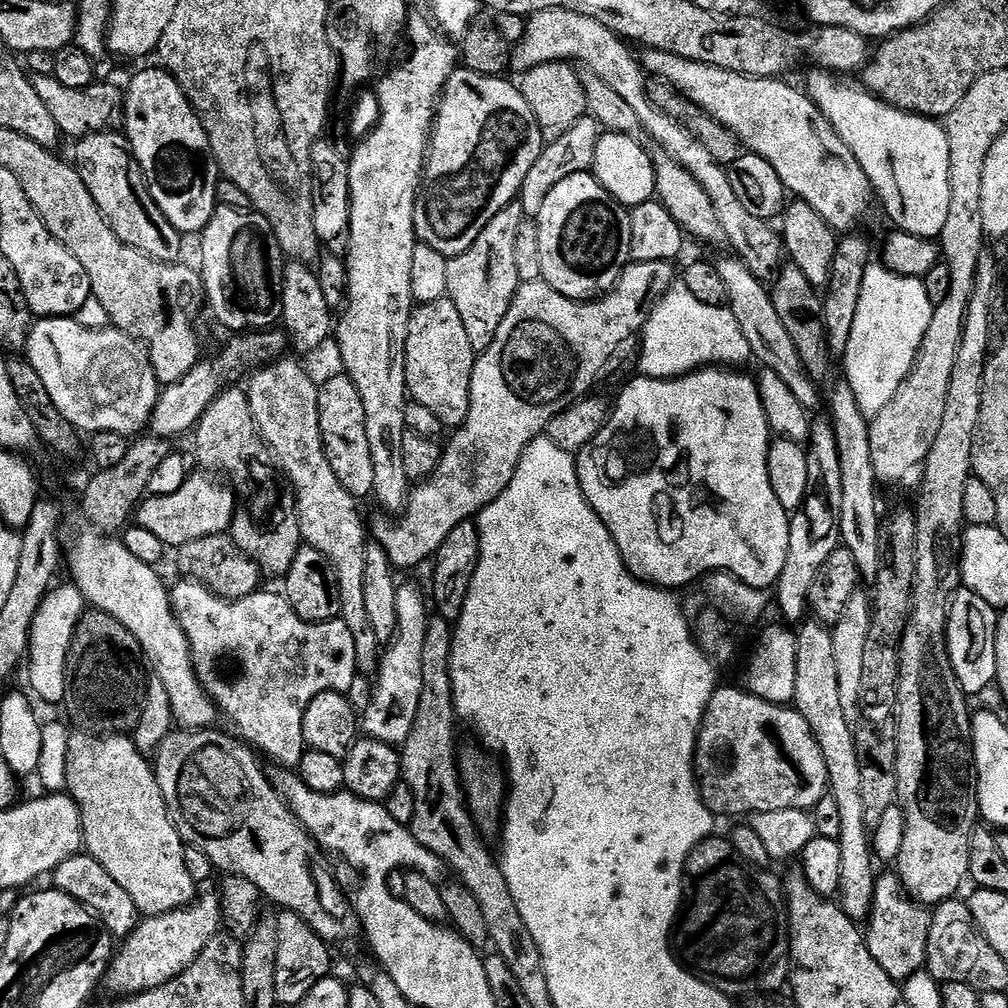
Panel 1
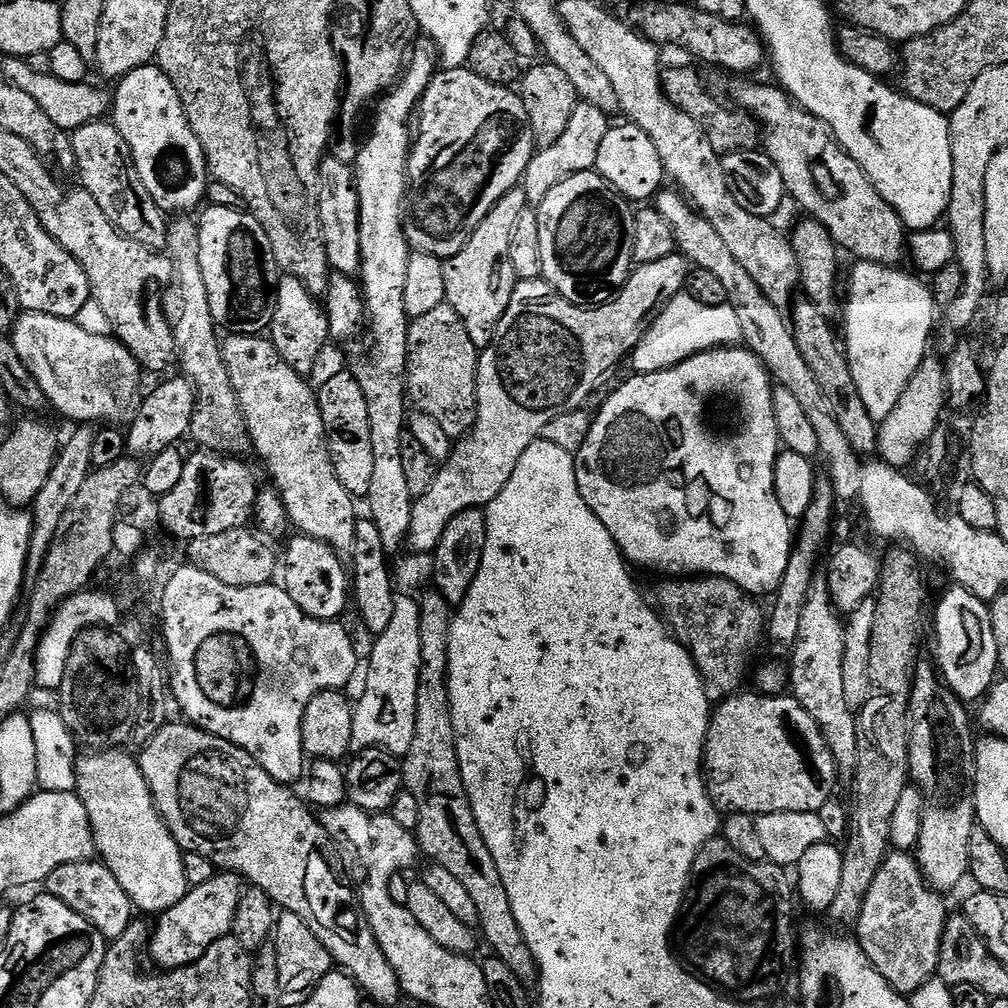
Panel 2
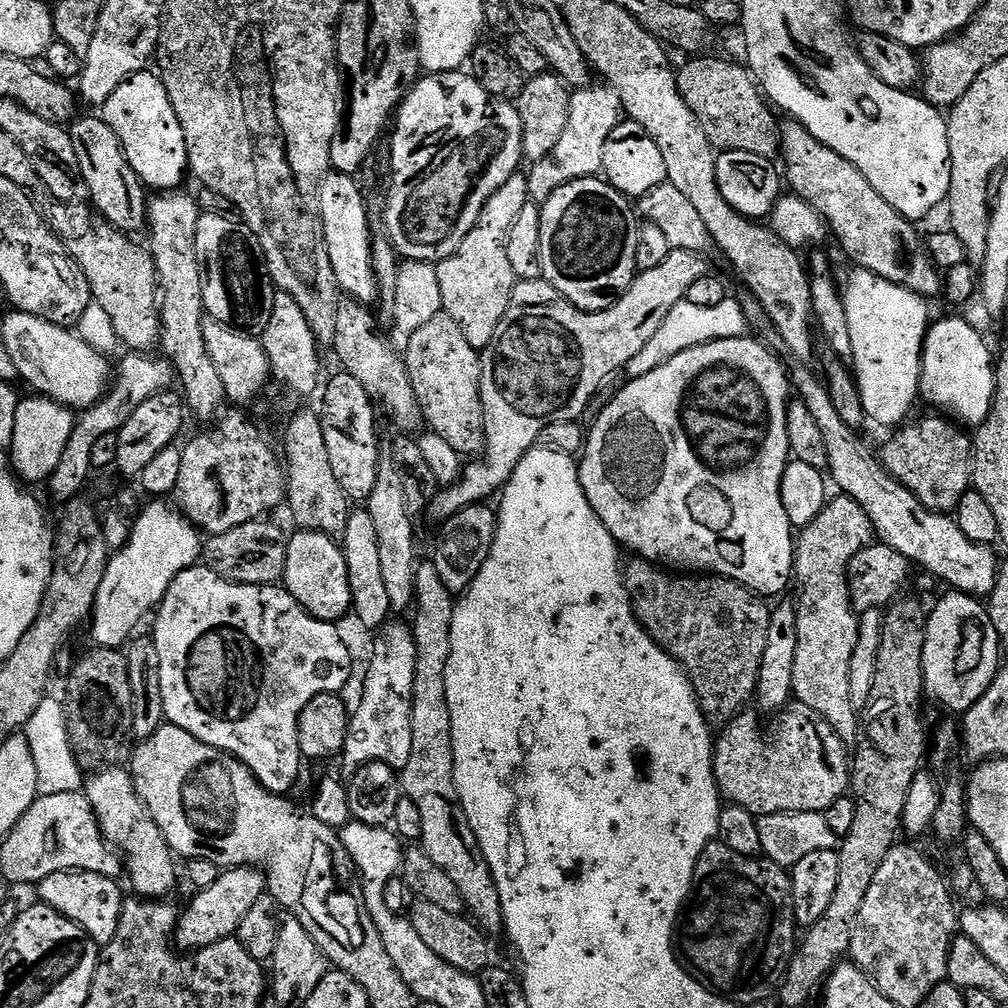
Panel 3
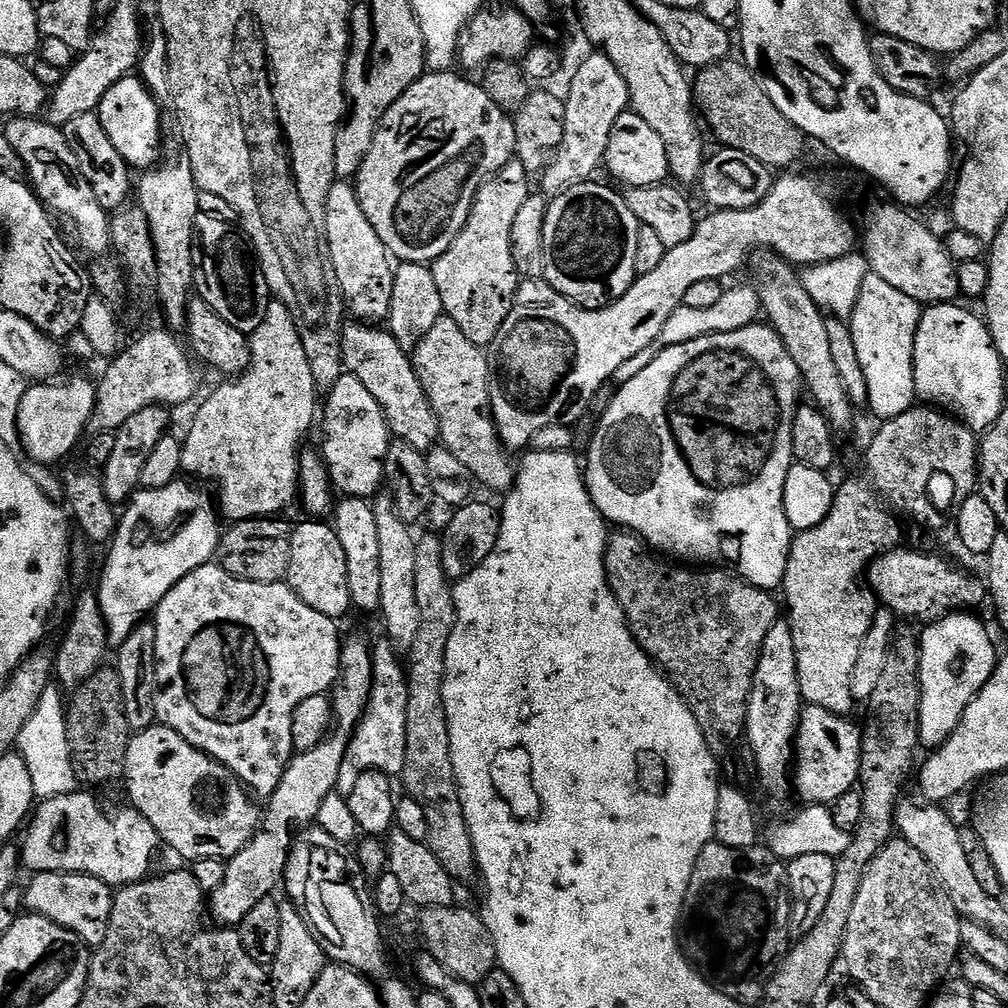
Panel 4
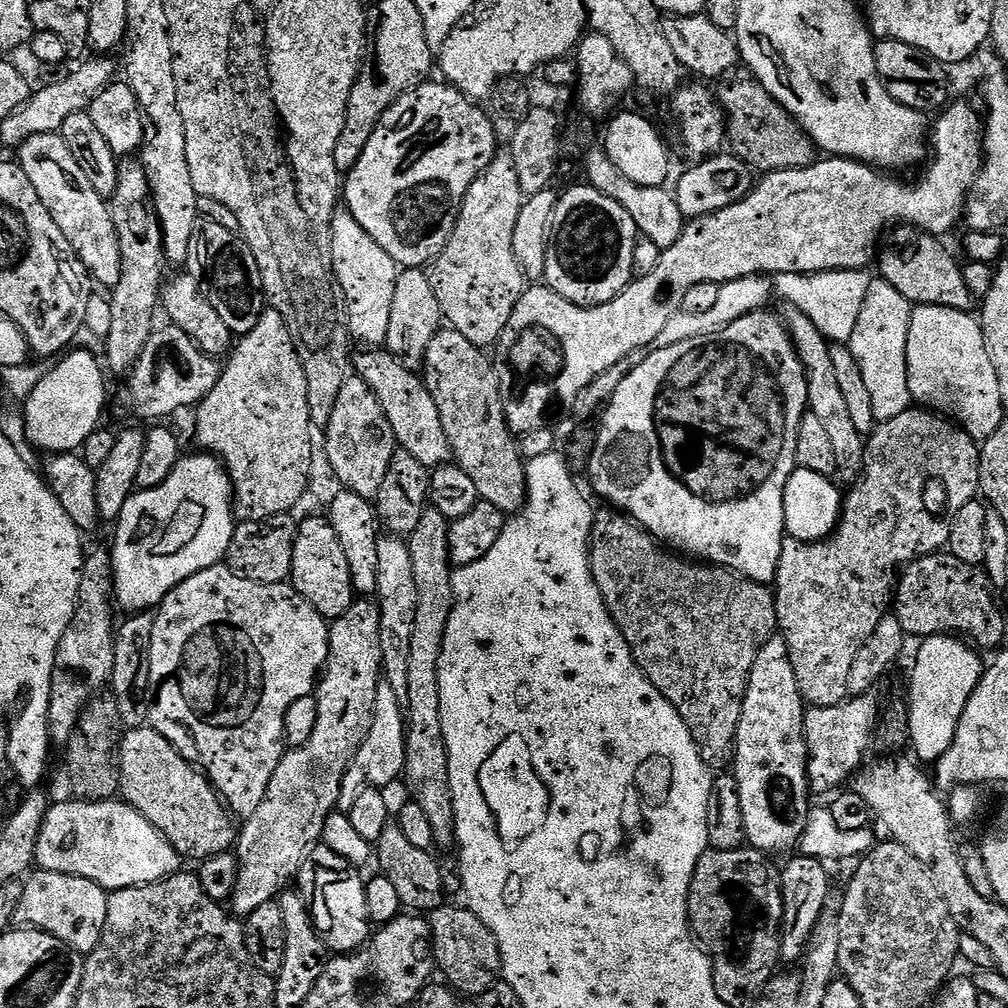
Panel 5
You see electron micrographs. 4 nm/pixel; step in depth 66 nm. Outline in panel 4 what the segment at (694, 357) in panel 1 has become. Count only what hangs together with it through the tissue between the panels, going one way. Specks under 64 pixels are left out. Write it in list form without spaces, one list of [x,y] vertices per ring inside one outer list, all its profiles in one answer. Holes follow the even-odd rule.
[[[749,286],[749,288],[729,287],[722,294],[722,299],[707,310],[690,310],[683,306],[678,307],[674,310],[674,314],[670,314],[670,318],[666,318],[666,326],[662,326],[658,338],[650,346],[645,350],[638,350],[638,354],[634,354],[634,358],[630,358],[630,362],[622,362],[622,366],[618,366],[618,370],[615,371],[613,376],[613,381],[617,385],[630,382],[630,378],[634,378],[634,374],[639,374],[642,370],[646,370],[646,366],[650,366],[654,358],[662,350],[670,346],[678,346],[682,342],[690,342],[694,338],[702,338],[710,334],[742,330],[746,326],[757,323],[761,312],[760,293],[752,286]]]

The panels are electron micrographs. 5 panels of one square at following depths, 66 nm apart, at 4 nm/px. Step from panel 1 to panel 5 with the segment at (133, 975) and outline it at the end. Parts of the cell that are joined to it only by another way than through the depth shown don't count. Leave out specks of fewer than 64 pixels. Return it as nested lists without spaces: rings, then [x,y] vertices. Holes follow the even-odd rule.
[[[356,598],[353,599],[350,610],[346,610],[346,614],[342,614],[337,620],[331,621],[328,630],[328,663],[324,665],[322,679],[317,683],[314,693],[318,702],[318,722],[314,726],[314,734],[310,734],[310,742],[301,748],[294,748],[285,751],[284,756],[278,762],[278,770],[274,770],[274,778],[270,778],[270,786],[266,786],[266,798],[262,798],[262,802],[258,805],[258,810],[254,810],[254,814],[250,814],[243,821],[242,827],[238,832],[238,839],[234,845],[234,855],[238,861],[236,869],[236,882],[232,886],[232,894],[230,897],[230,911],[233,916],[243,918],[254,914],[254,910],[258,910],[258,906],[266,906],[266,902],[276,900],[280,893],[289,887],[288,884],[297,879],[300,875],[300,867],[305,858],[308,857],[309,851],[321,843],[324,827],[326,826],[326,818],[330,813],[337,811],[340,802],[340,787],[344,781],[344,776],[348,773],[348,766],[351,764],[356,752],[362,746],[362,742],[366,738],[366,734],[372,725],[372,711],[374,710],[374,698],[378,686],[382,682],[382,642],[380,641],[380,609],[371,599]]]

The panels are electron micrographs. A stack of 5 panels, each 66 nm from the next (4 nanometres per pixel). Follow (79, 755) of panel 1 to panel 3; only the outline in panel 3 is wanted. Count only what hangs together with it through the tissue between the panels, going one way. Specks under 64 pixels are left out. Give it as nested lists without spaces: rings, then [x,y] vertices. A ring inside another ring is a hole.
[[[113,766],[91,773],[86,780],[86,795],[104,839],[119,849],[126,861],[126,876],[128,872],[136,891],[133,893],[140,898],[167,897],[167,892],[176,884],[178,860],[158,826],[148,817],[148,809],[136,792],[131,771],[124,766]]]

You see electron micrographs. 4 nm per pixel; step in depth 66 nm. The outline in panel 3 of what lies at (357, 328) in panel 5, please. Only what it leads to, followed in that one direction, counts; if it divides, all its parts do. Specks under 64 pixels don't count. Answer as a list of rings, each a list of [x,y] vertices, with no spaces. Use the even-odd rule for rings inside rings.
[[[329,171],[320,187],[320,209],[326,250],[330,254],[330,266],[334,266],[334,278],[338,278],[341,293],[359,300],[361,304],[372,306],[380,300],[380,282],[372,265],[374,235],[368,225],[368,204],[364,201],[364,192],[358,181],[356,176]]]

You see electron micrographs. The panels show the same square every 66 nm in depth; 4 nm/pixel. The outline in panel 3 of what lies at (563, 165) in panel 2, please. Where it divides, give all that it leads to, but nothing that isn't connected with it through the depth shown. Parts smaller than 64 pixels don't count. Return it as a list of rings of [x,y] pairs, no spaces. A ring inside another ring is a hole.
[[[607,82],[589,83],[587,88],[577,88],[570,98],[570,118],[566,118],[566,130],[558,146],[554,146],[552,155],[545,160],[535,161],[528,177],[528,198],[533,204],[543,205],[566,182],[581,180],[587,176],[596,176],[602,169],[602,154],[610,134],[622,123],[624,107],[618,90]]]

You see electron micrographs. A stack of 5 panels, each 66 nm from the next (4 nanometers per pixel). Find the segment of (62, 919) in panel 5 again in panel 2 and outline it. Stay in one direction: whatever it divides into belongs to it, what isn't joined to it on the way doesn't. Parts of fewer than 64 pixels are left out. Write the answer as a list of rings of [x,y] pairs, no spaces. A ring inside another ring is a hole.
[[[99,859],[58,866],[54,874],[44,879],[43,887],[47,895],[58,898],[58,902],[66,902],[70,910],[78,910],[78,914],[82,914],[82,918],[86,918],[86,922],[94,925],[109,942],[122,938],[122,934],[126,934],[126,930],[133,922],[134,909],[130,894],[122,890],[118,878],[114,878],[114,874],[110,874],[108,867]]]

